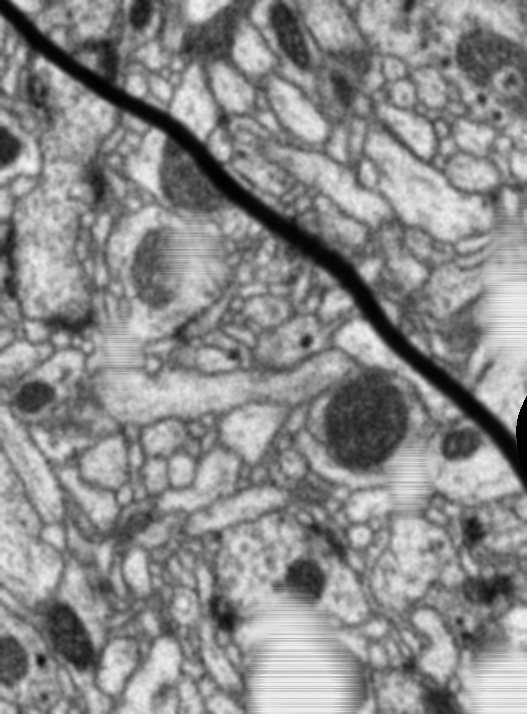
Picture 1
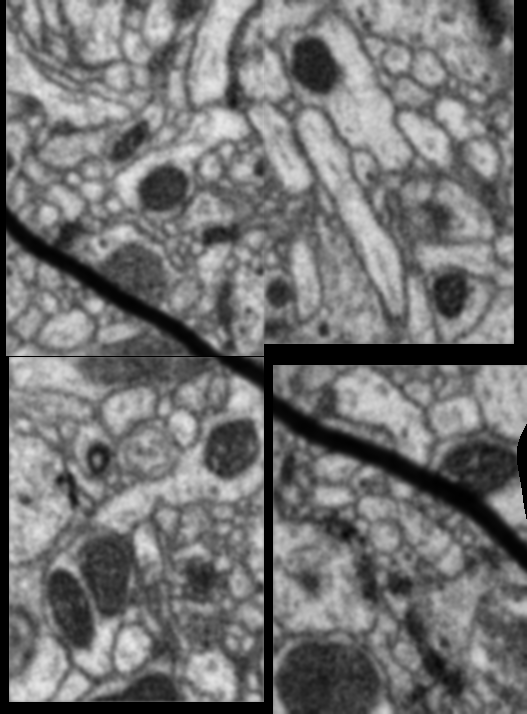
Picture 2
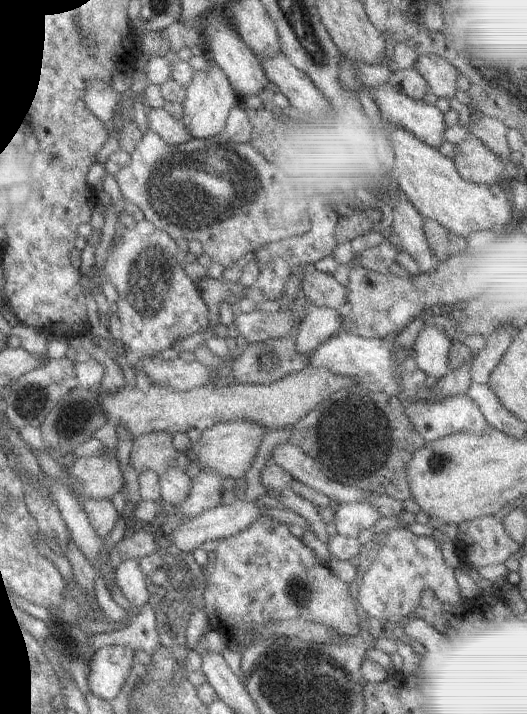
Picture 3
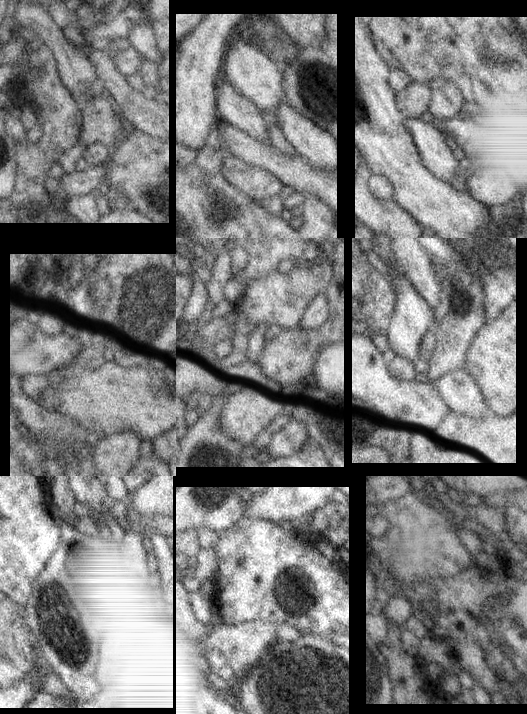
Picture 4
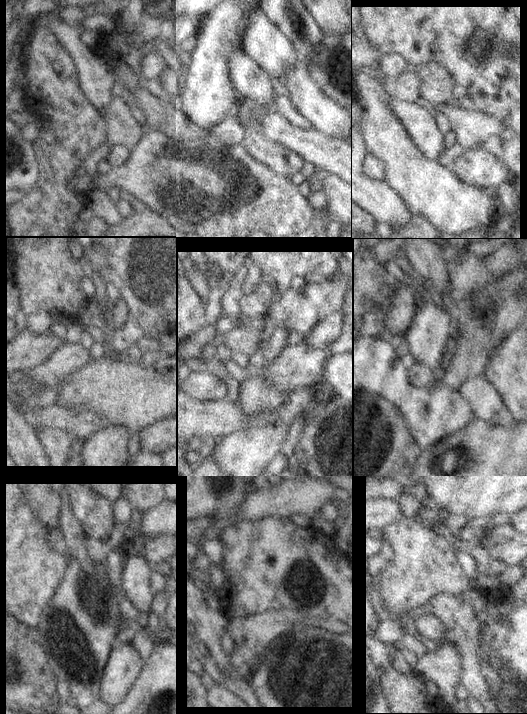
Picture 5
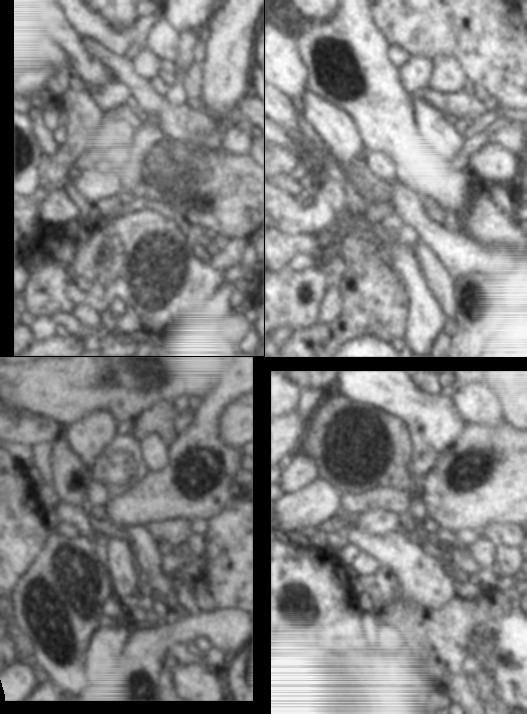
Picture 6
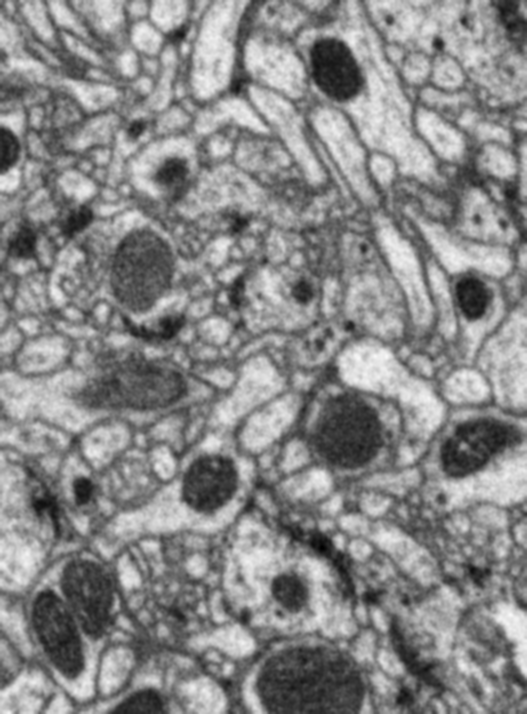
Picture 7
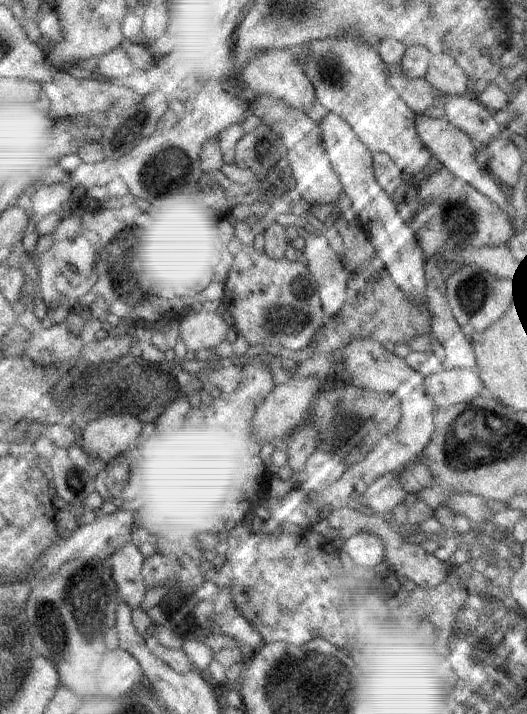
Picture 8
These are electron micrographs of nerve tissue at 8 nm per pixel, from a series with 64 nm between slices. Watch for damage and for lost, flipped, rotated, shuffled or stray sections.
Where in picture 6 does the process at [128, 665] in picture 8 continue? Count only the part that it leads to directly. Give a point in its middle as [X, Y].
[107, 644]

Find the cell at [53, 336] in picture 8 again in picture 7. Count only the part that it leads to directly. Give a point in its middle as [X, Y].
[47, 353]

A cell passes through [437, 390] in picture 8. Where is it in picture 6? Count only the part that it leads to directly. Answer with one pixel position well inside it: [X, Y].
[478, 404]

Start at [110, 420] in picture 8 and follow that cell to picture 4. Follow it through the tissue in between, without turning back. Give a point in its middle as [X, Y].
[117, 454]

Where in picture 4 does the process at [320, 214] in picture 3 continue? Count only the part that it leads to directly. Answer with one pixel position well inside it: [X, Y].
[265, 252]

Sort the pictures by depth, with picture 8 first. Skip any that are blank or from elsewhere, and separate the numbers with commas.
8, 2, 7, 6, 4, 5, 1, 3

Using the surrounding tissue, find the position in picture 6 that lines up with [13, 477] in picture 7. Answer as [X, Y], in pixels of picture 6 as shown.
[2, 463]

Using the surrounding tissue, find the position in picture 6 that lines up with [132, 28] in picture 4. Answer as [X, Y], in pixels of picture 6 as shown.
[156, 34]

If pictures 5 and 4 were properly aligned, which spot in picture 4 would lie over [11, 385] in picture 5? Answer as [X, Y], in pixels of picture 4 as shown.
[23, 391]

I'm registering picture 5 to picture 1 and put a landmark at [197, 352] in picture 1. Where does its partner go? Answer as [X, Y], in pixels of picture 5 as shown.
[187, 379]

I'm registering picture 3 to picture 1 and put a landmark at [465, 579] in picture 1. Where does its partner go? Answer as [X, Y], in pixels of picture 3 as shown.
[456, 589]

